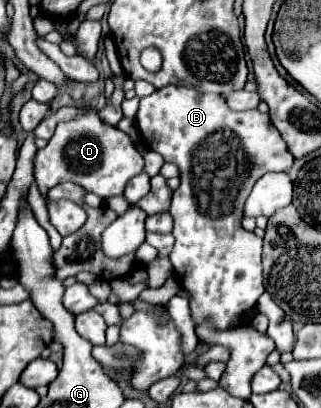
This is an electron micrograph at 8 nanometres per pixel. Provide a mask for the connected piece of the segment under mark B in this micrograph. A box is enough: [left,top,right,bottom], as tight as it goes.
[136,86,294,330]

